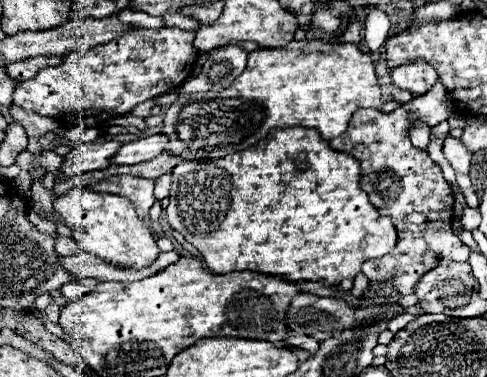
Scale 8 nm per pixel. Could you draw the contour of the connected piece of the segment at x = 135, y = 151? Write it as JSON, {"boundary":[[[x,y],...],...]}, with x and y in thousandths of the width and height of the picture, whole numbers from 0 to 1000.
{"boundary":[[[316,355],[308,366],[292,366],[279,377],[251,382],[246,398],[226,419],[226,435],[287,435],[296,424],[324,414],[337,398],[341,377],[345,377],[341,361]]]}

